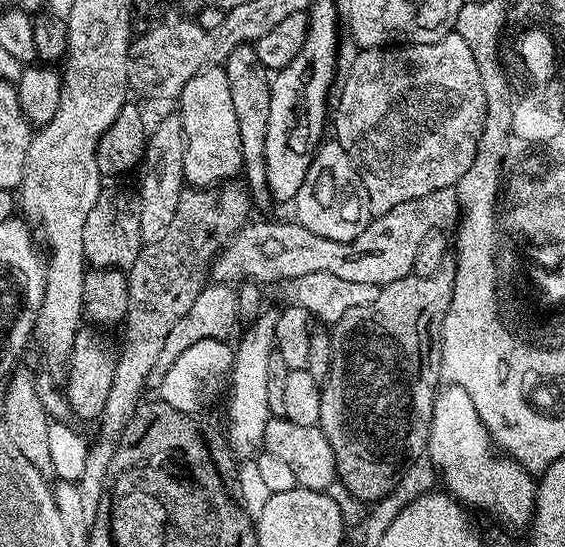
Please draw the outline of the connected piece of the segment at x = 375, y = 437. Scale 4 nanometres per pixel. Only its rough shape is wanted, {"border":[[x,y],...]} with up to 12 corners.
{"border":[[450,265],[329,328],[319,429],[378,503],[421,460]]}

